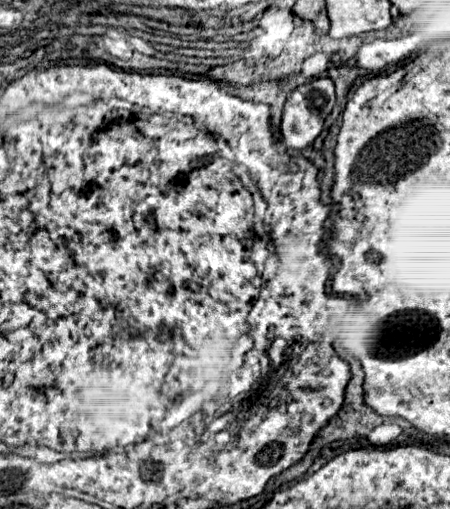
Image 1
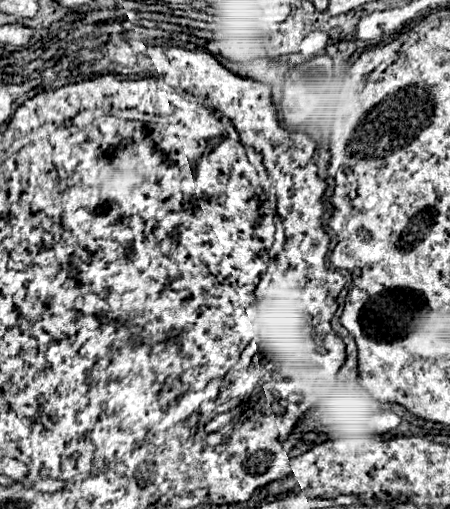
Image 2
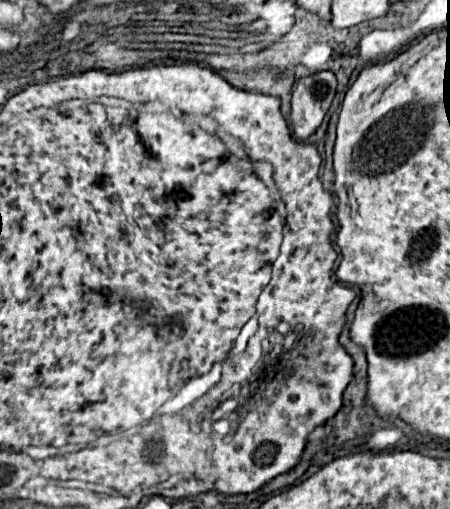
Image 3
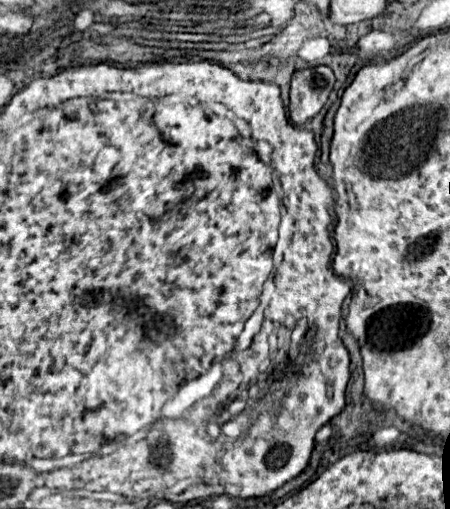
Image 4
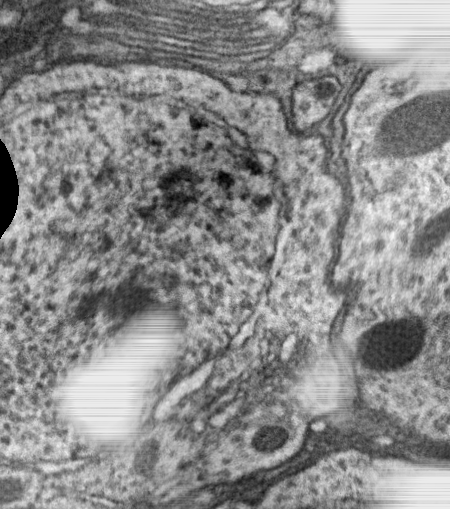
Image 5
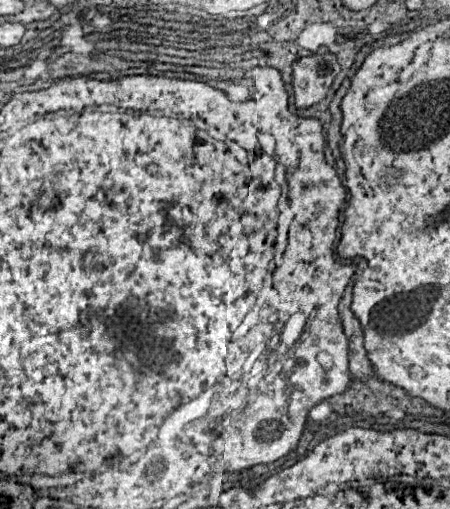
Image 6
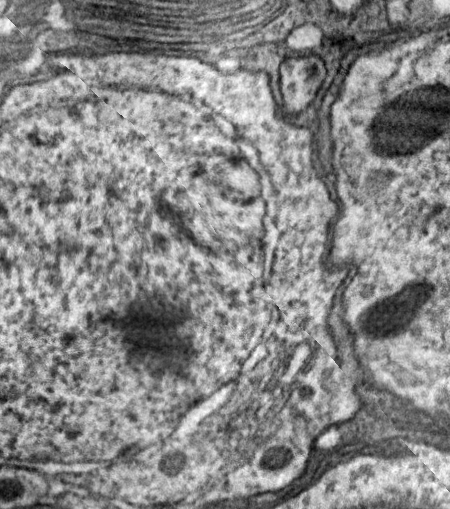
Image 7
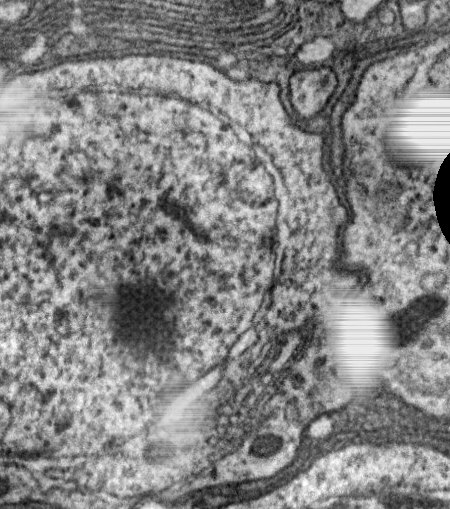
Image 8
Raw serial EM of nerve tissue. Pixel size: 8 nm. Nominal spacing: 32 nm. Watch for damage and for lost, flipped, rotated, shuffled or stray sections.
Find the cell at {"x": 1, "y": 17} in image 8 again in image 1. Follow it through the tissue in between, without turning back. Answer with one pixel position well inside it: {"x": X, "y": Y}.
{"x": 11, "y": 20}

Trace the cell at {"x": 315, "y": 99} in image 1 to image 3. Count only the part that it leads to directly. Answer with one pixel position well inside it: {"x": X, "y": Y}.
{"x": 312, "y": 97}

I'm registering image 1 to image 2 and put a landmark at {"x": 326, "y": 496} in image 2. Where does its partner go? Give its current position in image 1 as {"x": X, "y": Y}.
{"x": 340, "y": 508}

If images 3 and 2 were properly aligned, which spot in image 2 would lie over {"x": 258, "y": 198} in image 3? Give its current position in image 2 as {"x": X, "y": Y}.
{"x": 250, "y": 183}

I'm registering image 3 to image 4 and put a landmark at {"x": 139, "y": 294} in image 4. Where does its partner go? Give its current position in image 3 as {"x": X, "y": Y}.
{"x": 147, "y": 297}

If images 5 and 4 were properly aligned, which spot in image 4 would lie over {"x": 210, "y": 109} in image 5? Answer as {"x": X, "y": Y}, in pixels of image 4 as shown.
{"x": 220, "y": 100}

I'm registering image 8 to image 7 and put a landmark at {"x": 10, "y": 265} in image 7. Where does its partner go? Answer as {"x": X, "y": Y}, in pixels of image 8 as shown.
{"x": 3, "y": 244}

